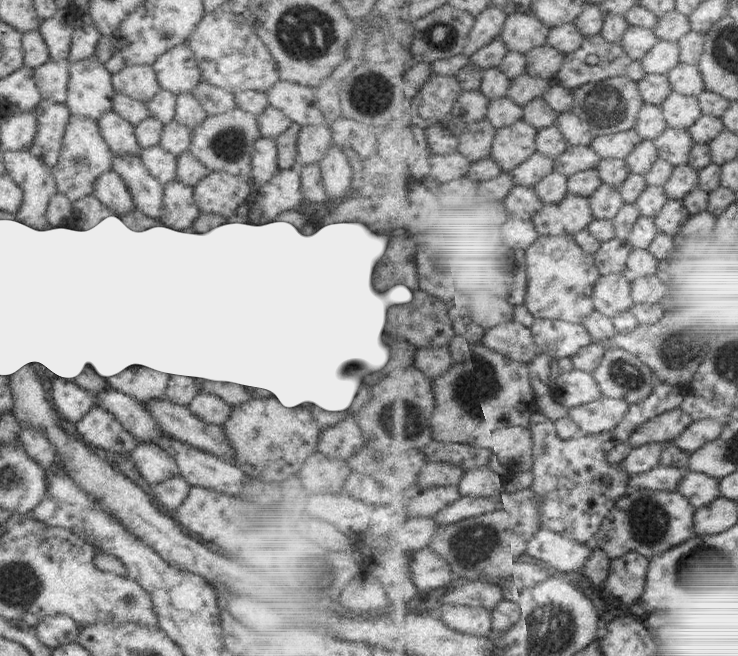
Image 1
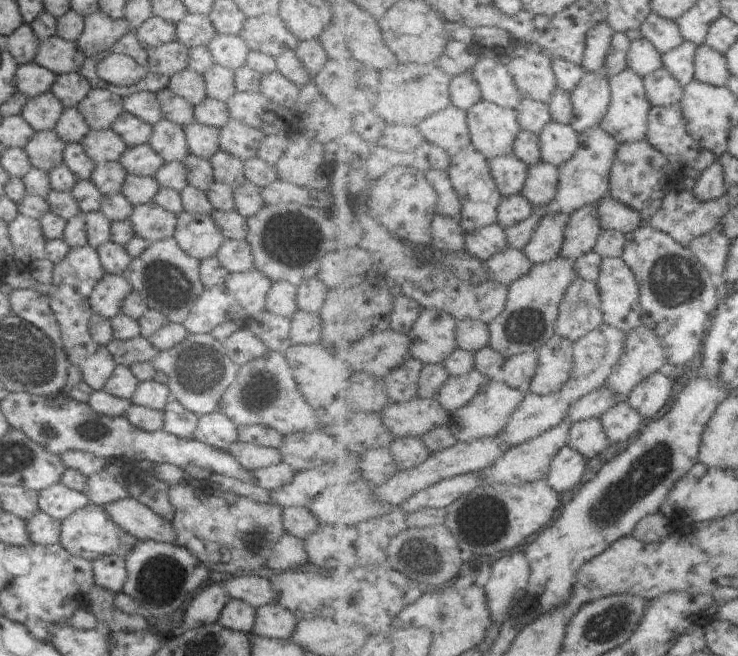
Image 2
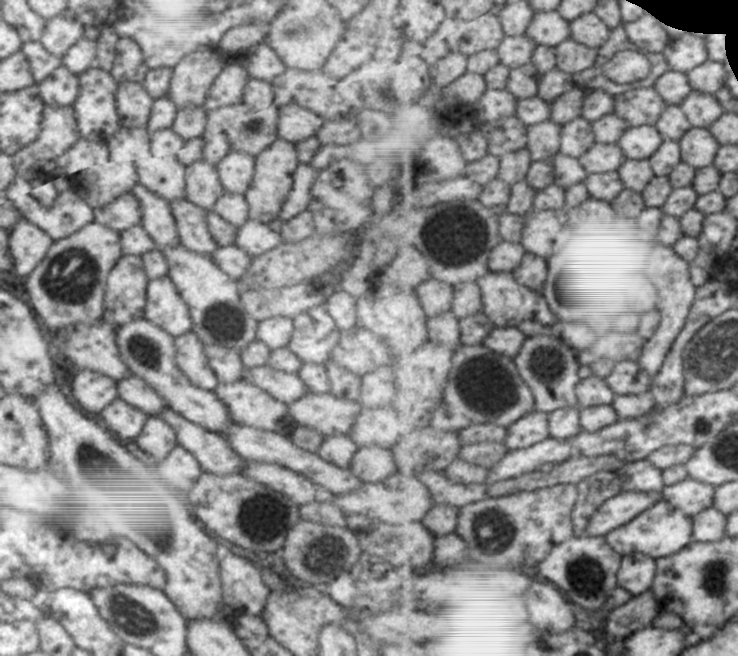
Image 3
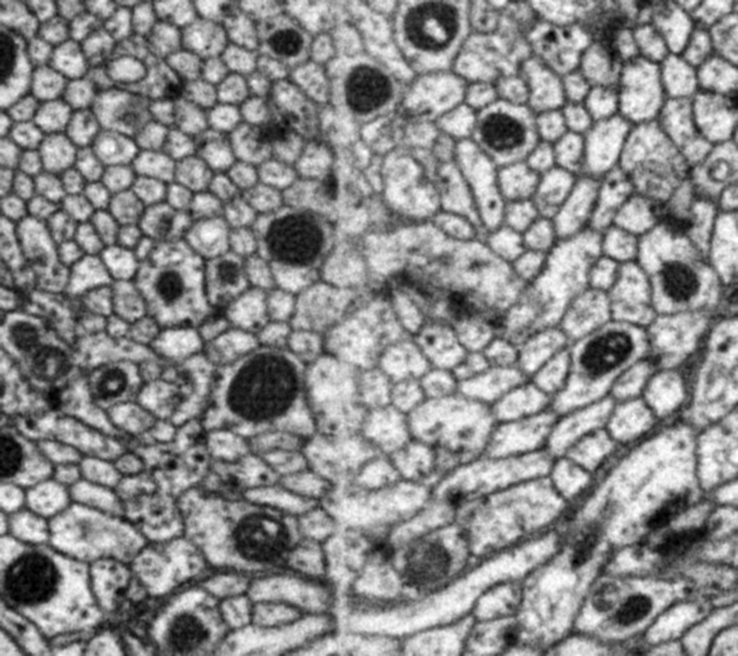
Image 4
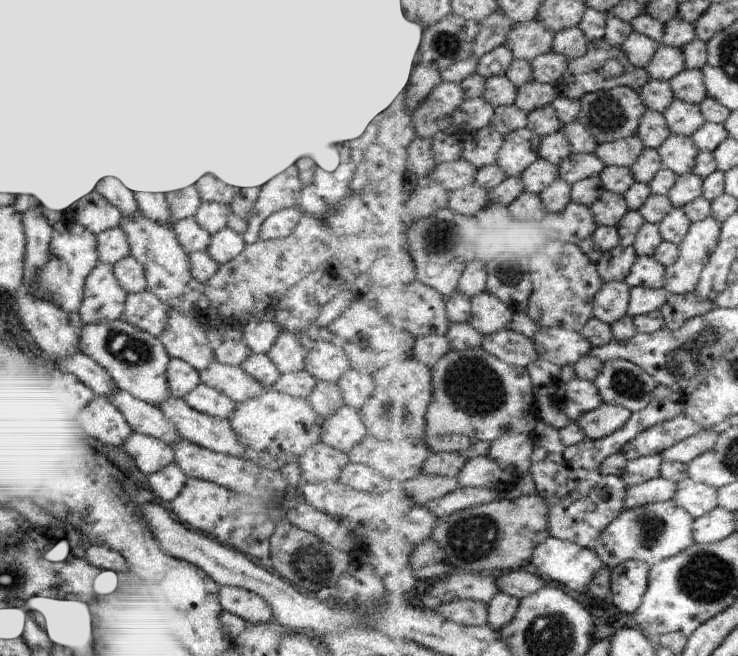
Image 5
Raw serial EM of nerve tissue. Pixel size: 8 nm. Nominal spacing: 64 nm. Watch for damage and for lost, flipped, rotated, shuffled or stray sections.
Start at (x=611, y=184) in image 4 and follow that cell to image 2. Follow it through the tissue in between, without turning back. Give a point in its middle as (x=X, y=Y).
(x=583, y=230)

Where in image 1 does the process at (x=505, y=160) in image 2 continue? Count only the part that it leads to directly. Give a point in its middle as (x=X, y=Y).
(x=219, y=194)

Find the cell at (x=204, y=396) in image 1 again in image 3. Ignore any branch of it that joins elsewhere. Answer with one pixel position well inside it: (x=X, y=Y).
(x=248, y=406)

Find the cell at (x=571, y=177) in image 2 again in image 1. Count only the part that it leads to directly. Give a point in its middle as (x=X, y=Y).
(x=118, y=133)

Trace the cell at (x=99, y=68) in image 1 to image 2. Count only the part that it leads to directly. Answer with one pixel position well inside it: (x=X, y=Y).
(x=626, y=121)

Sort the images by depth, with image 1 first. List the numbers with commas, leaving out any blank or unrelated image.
1, 5, 4, 3, 2

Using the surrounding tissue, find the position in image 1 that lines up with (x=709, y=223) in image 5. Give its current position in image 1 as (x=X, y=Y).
(x=707, y=215)

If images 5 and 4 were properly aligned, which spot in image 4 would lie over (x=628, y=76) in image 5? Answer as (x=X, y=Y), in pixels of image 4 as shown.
(x=109, y=76)

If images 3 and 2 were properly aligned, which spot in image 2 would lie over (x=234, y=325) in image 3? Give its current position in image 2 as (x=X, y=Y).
(x=513, y=329)

